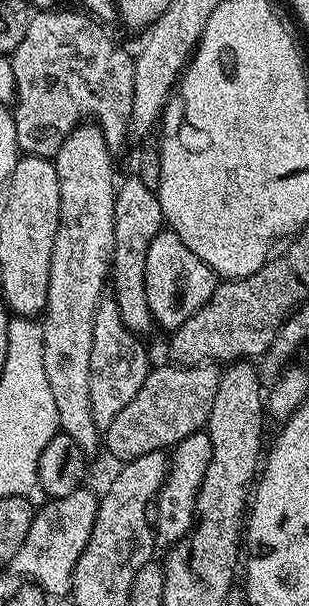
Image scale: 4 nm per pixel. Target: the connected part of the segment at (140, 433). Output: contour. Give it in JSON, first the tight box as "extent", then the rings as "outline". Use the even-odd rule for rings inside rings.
{"extent":[102,363,221,463],"outline":[[[167,363],[149,368],[146,375],[146,383],[142,383],[142,388],[118,415],[114,415],[107,422],[106,432],[102,441],[108,445],[108,453],[112,457],[117,457],[117,462],[123,463],[138,459],[138,455],[150,455],[150,451],[168,451],[175,447],[179,441],[186,439],[190,435],[201,432],[207,426],[210,419],[210,411],[214,407],[214,398],[218,396],[218,383],[220,382],[221,366],[216,363],[207,365],[177,365]]]}

